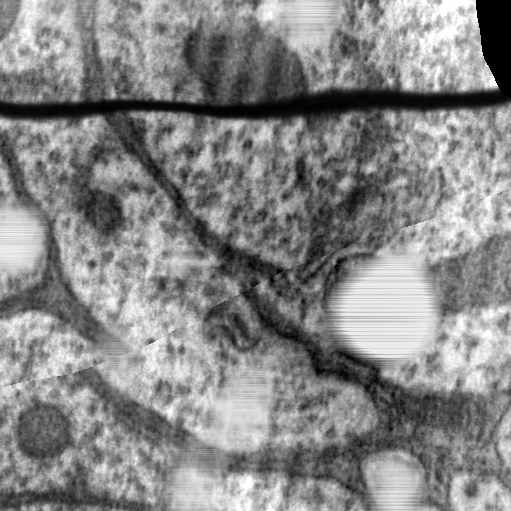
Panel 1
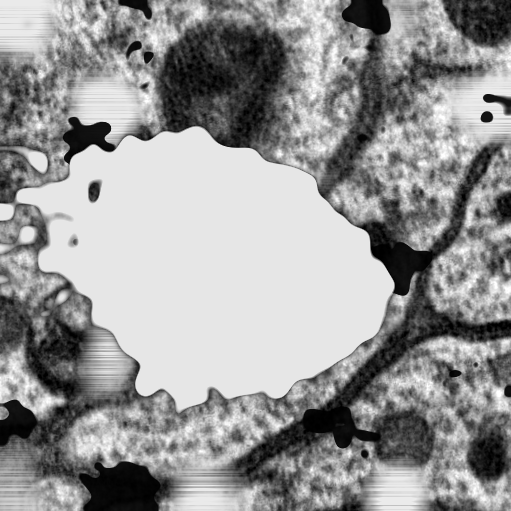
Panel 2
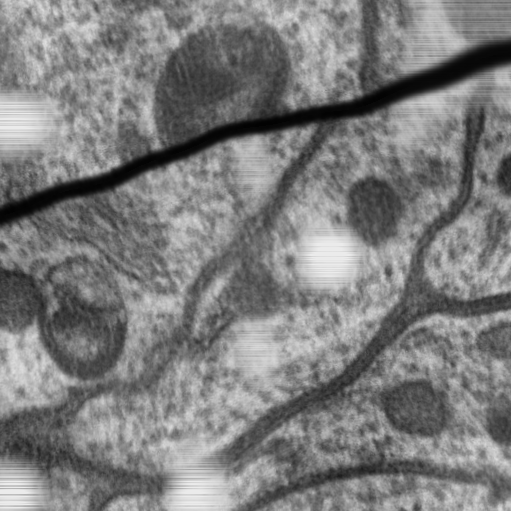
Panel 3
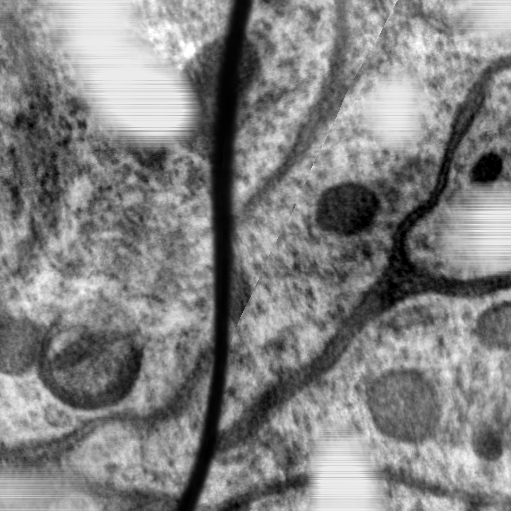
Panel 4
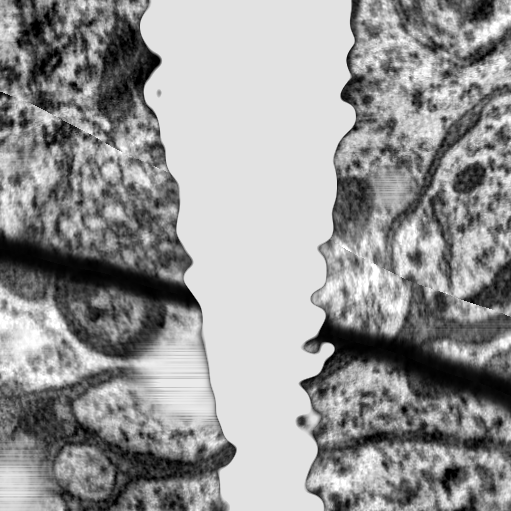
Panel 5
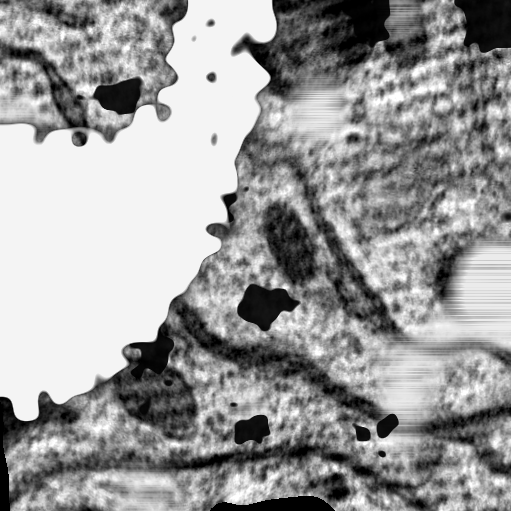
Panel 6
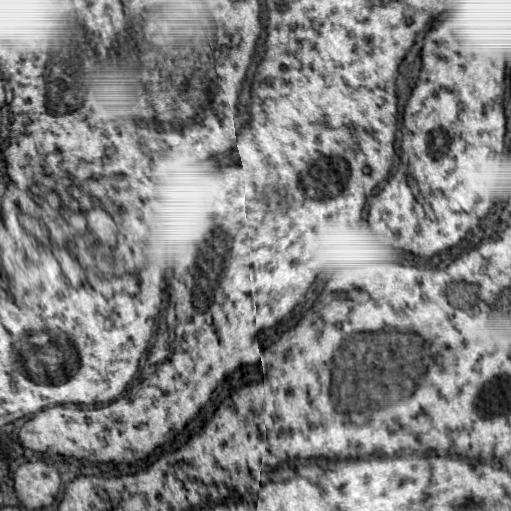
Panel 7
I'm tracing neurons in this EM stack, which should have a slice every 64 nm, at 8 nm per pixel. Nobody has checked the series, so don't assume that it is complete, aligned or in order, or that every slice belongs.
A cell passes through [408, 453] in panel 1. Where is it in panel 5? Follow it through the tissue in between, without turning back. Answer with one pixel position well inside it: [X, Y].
[85, 471]

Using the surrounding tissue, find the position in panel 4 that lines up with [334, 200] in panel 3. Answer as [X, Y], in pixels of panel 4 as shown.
[306, 203]

